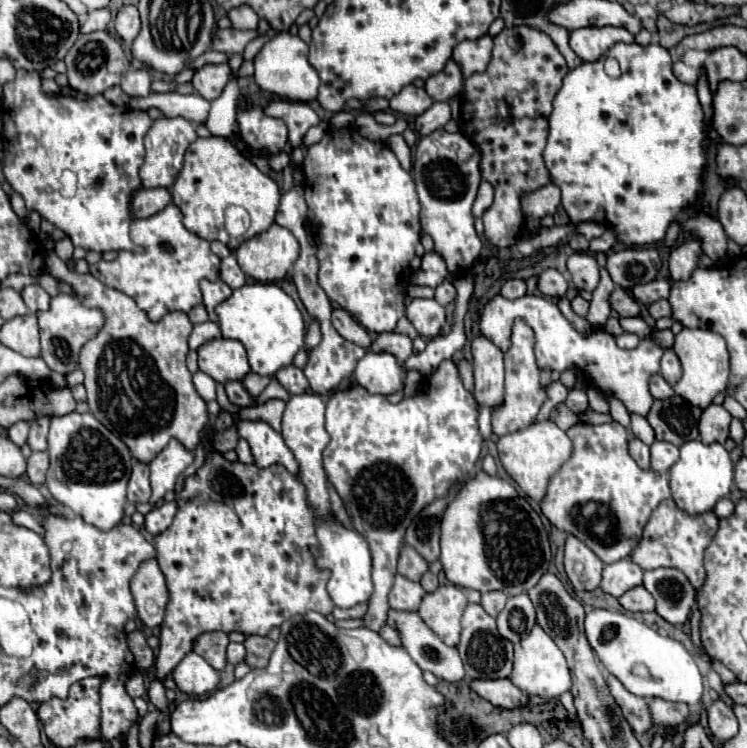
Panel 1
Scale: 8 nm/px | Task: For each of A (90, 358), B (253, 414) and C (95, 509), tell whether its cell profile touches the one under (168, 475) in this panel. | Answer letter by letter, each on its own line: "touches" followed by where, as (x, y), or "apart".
A: touches (167, 443)
B: apart
C: apart

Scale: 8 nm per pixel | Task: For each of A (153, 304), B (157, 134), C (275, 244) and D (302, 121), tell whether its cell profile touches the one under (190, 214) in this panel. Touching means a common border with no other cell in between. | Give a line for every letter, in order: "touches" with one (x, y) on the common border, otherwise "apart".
A: touches (186, 226)
B: touches (183, 162)
C: touches (255, 234)
D: apart

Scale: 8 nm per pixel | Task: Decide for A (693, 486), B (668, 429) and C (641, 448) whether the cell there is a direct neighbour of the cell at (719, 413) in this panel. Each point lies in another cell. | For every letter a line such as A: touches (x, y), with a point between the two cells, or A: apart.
A: touches (710, 443)
B: touches (697, 425)
C: apart

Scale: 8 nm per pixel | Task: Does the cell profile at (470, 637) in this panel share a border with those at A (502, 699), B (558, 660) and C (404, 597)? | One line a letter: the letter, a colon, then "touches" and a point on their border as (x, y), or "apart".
A: touches (488, 678)
B: touches (512, 660)
C: apart

